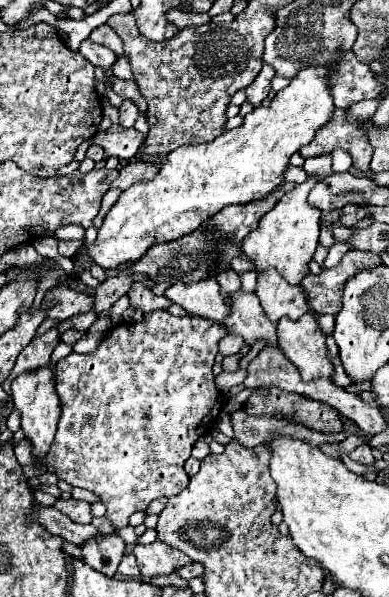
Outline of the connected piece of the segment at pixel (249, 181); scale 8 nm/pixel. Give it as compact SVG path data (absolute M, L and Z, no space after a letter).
M304 67L286 89L276 93L276 97L270 101L268 107L260 105L252 113L248 113L244 117L244 125L240 125L238 129L230 129L212 143L183 145L168 153L166 163L160 167L158 175L152 181L136 183L120 195L116 205L108 211L104 225L98 229L96 241L92 245L86 245L84 253L76 253L72 257L74 273L68 275L68 279L80 277L80 273L84 269L90 269L92 263L100 265L102 269L118 269L122 263L140 261L140 257L144 257L152 245L174 241L196 231L206 219L216 215L226 205L246 205L272 193L284 181L284 173L288 169L290 157L302 145L308 145L316 135L316 131L334 115L328 75L330 75L330 67Z

